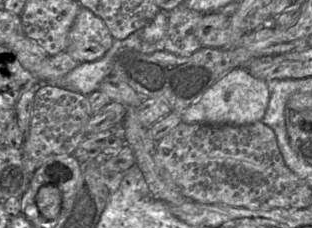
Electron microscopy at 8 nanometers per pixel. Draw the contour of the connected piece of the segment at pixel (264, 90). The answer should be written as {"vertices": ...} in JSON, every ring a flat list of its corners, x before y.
{"vertices":[[237,68,219,79,198,101,191,104,182,114,182,122,240,126,262,121,270,93,270,81,259,79,246,69]]}

